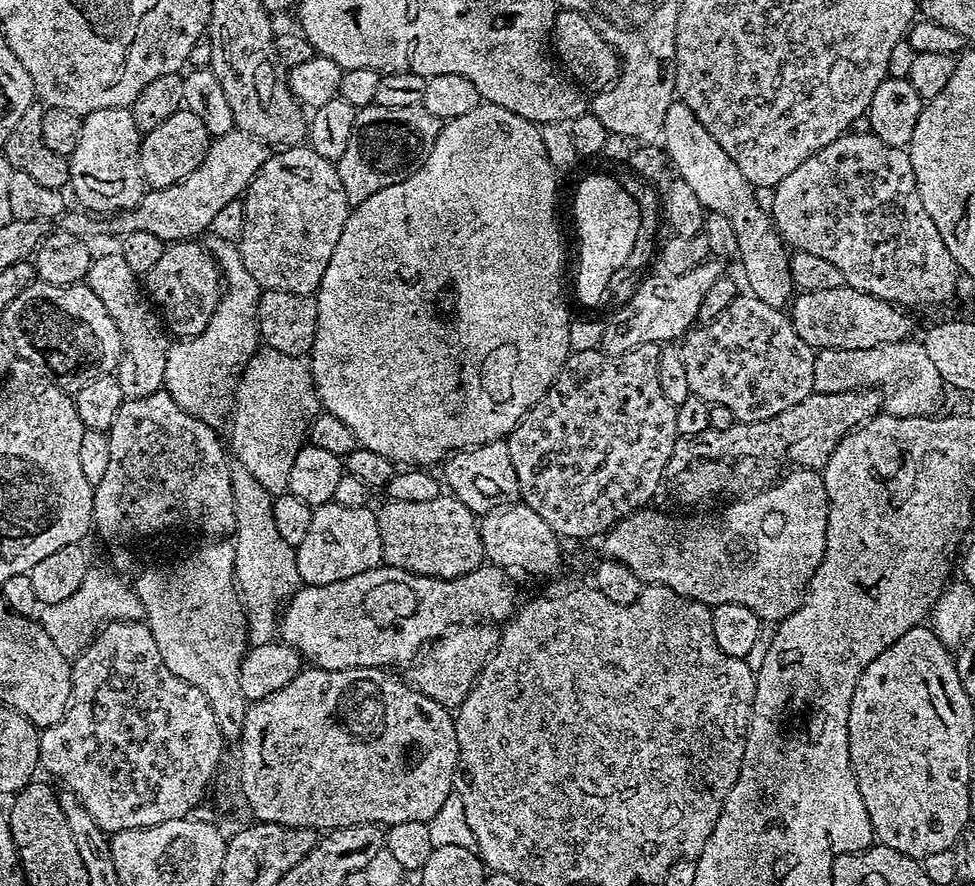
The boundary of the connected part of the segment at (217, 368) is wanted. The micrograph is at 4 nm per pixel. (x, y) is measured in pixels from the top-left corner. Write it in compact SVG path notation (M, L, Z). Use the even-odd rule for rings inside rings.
M205 230L199 233L192 242L193 249L191 248L191 251L204 260L215 275L217 272L220 278L218 286L219 288L221 286L222 292L220 302L217 306L215 303L215 306L211 309L203 330L191 338L184 338L176 342L180 344L173 343L169 347L164 388L167 394L174 398L174 402L178 402L178 406L182 410L186 410L194 419L206 422L211 428L219 429L221 427L220 423L224 419L224 422L227 421L233 411L238 381L244 375L245 366L250 362L250 358L256 353L260 344L258 318L260 317L264 297L260 295L260 291L256 289L254 282L250 282L250 278L246 274L241 249L230 246L214 230Z

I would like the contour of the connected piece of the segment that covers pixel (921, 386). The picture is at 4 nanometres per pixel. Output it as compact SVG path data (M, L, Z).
M890 340L884 346L871 347L870 350L819 349L814 362L813 391L824 394L844 393L879 388L883 394L882 408L889 416L930 416L941 411L942 394L946 392L933 361L921 341Z

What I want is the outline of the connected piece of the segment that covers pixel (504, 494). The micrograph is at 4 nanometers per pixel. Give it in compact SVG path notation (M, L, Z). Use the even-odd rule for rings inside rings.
M504 440L455 453L443 468L442 480L447 491L478 518L490 517L521 503L518 474L514 474L514 462L510 462L510 450Z

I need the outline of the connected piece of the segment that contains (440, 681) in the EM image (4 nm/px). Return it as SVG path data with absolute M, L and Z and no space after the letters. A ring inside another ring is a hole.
M468 626L463 630L453 631L443 643L436 646L441 646L441 648L433 647L427 653L429 656L425 655L419 661L420 668L413 667L411 669L413 672L410 683L426 698L441 704L444 708L459 709L461 702L468 697L470 690L475 686L480 671L484 669L485 662L496 651L497 643L498 632L492 626Z

